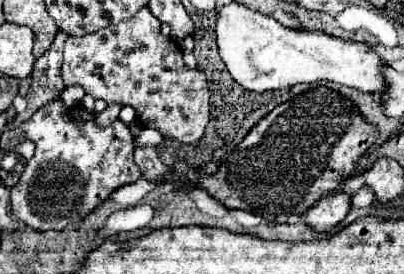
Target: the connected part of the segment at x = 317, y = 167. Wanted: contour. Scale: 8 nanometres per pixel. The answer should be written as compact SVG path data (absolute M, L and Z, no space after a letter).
M321 85L265 115L231 151L231 163L221 165L217 173L205 173L185 161L175 161L165 181L185 191L203 189L227 209L251 211L267 221L279 221L285 213L303 215L323 195L333 193L355 171L359 157L377 137L379 131L355 111L349 97Z

